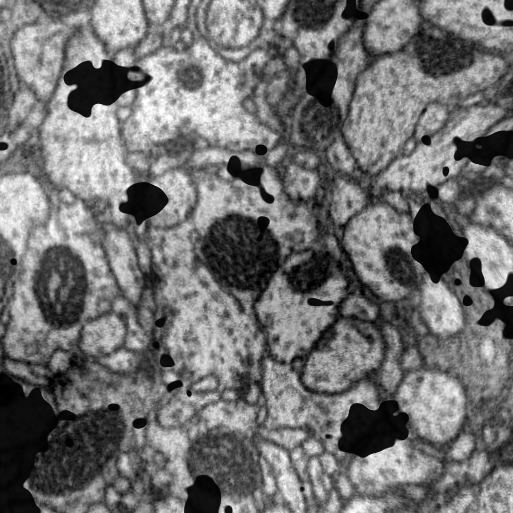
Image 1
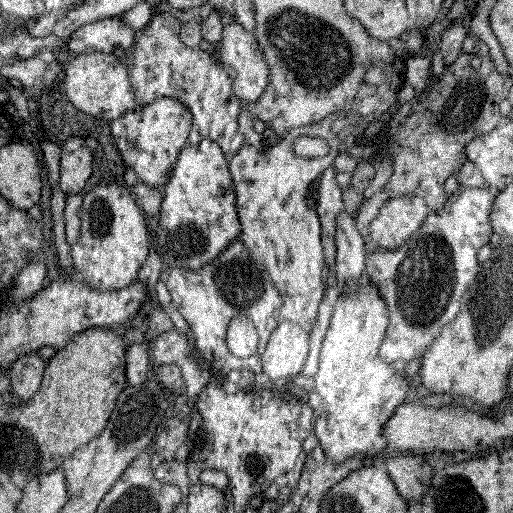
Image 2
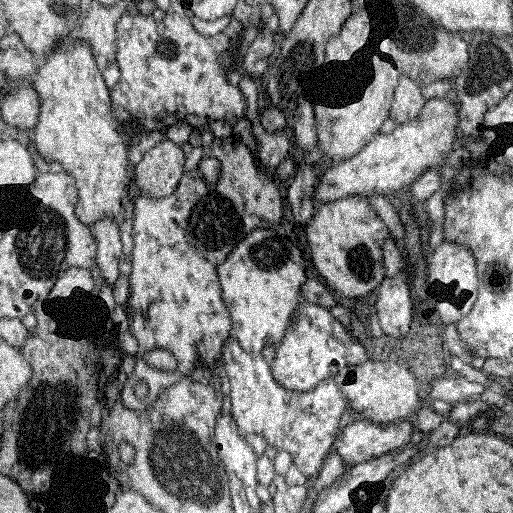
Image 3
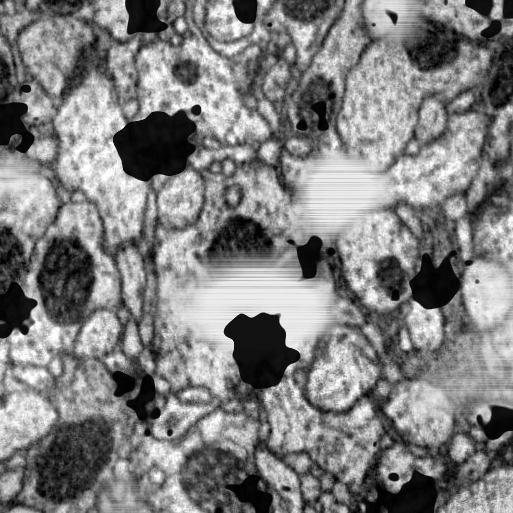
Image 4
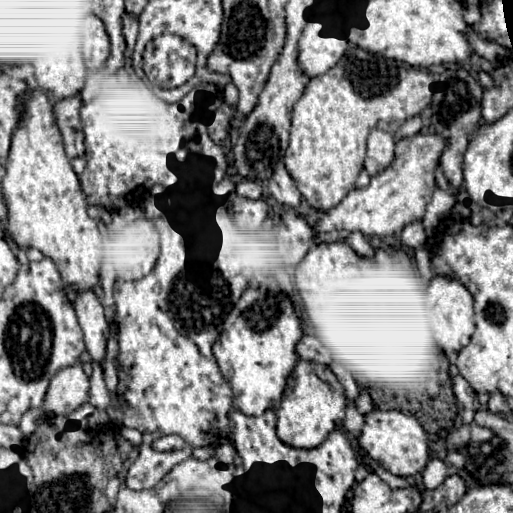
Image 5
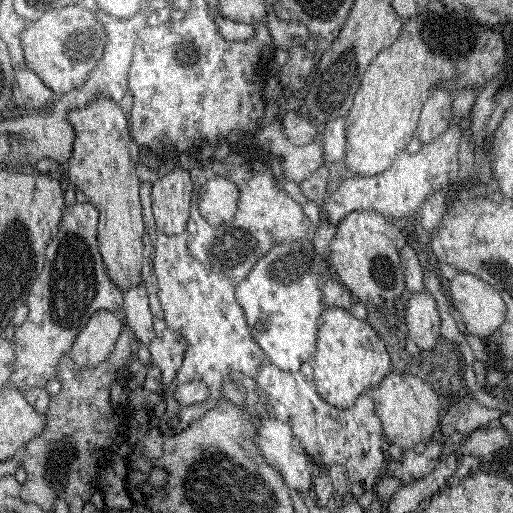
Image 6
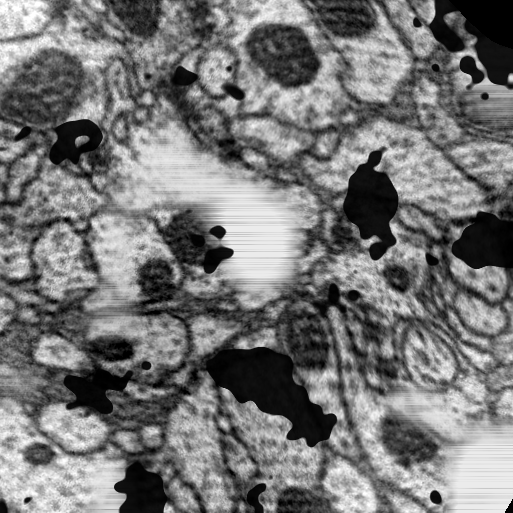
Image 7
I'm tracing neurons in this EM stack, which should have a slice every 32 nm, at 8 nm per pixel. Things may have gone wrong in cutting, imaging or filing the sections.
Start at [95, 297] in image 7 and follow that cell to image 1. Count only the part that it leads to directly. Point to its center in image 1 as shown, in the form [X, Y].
[355, 306]

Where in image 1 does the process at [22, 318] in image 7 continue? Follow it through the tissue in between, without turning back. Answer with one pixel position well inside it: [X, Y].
[412, 360]

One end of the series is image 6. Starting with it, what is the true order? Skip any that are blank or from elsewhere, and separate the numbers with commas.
6, 2, 3, 4, 5, 1, 7

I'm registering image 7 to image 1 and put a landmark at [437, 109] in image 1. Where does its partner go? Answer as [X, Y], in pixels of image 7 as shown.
[248, 474]

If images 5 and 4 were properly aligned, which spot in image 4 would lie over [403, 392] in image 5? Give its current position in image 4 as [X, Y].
[434, 363]

